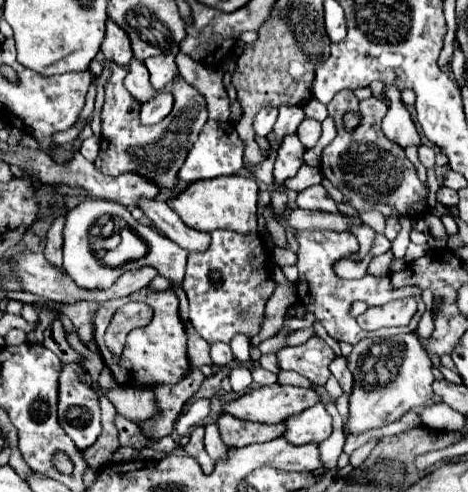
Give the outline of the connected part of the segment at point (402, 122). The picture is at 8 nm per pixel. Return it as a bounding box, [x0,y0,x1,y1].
[383,86,419,148]

